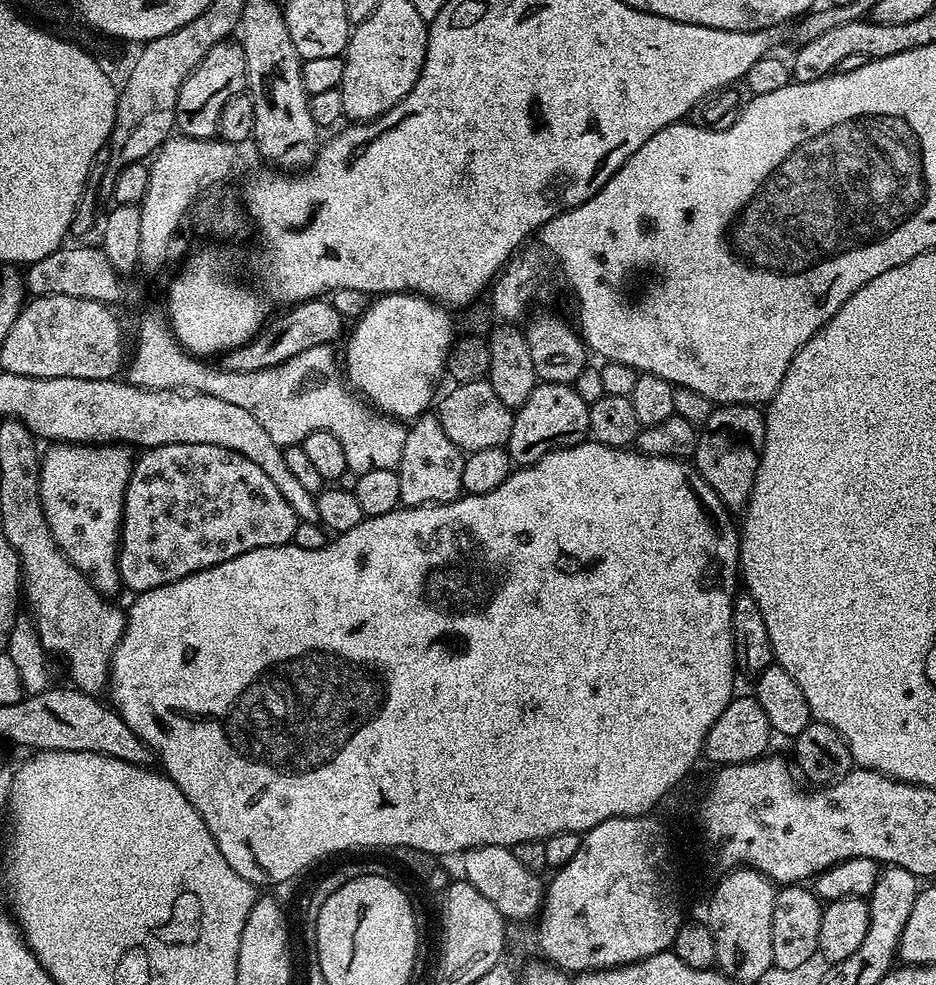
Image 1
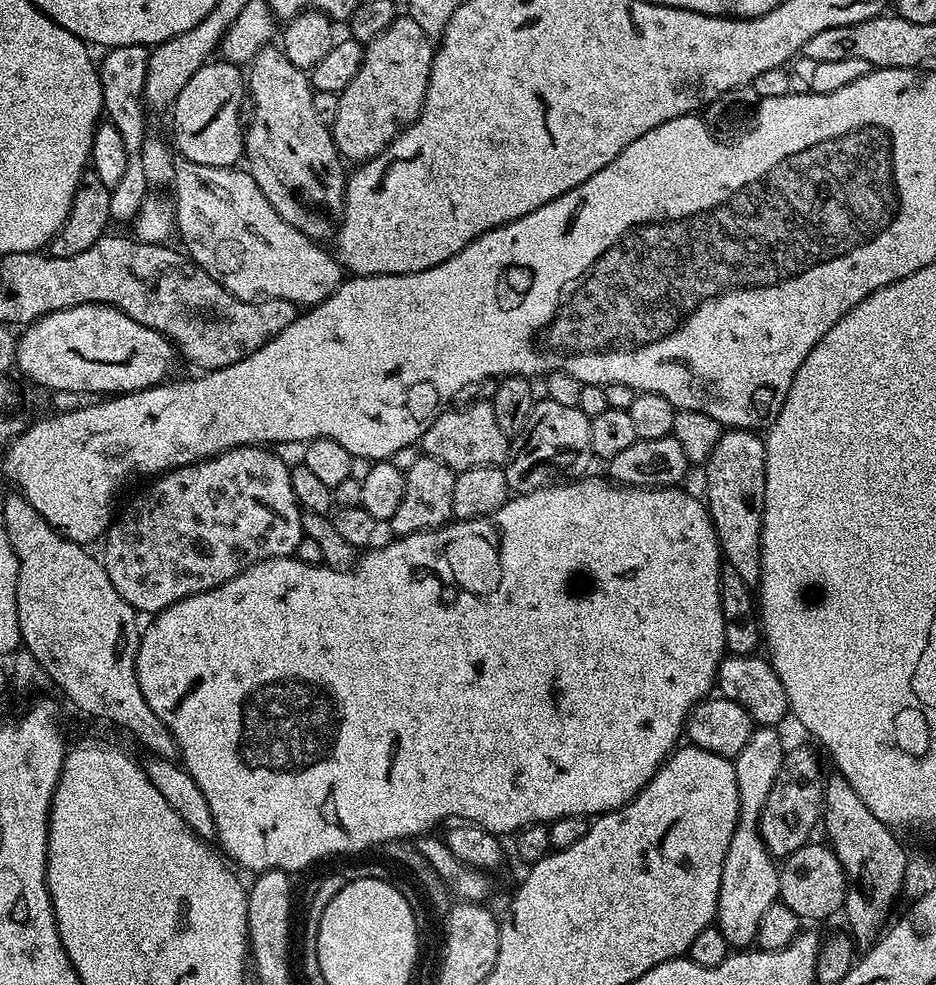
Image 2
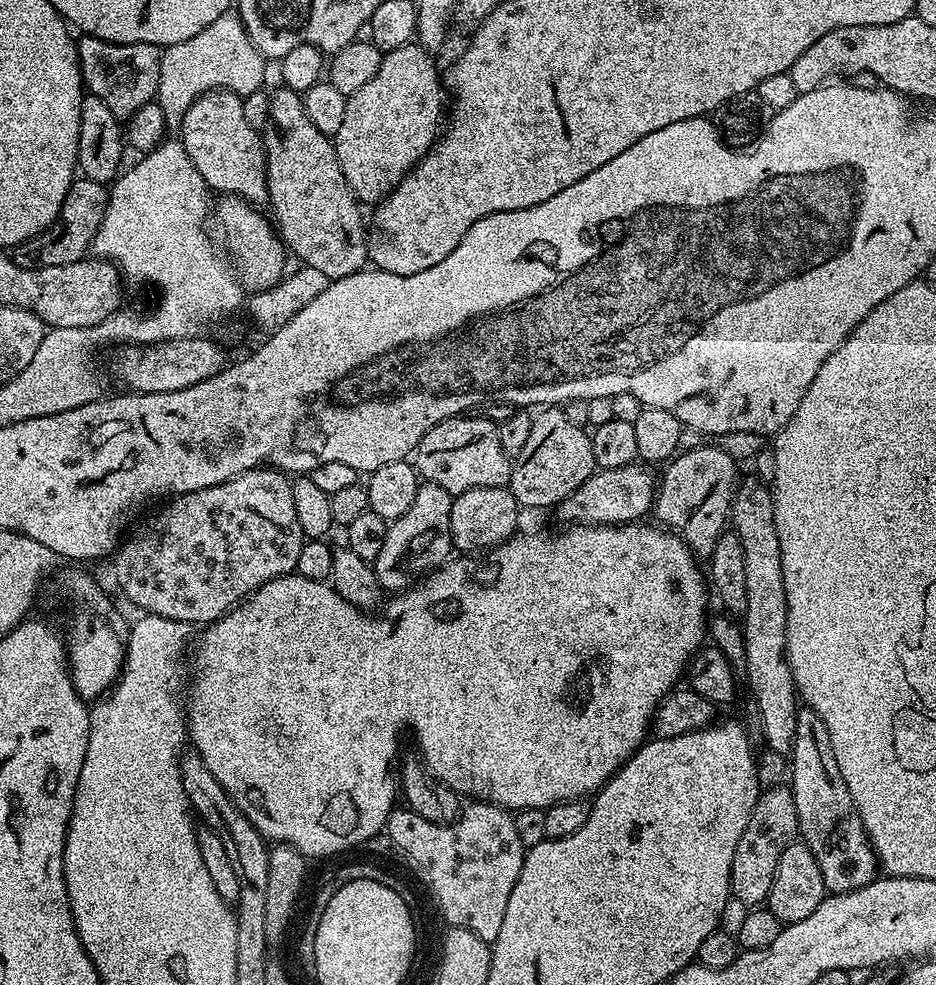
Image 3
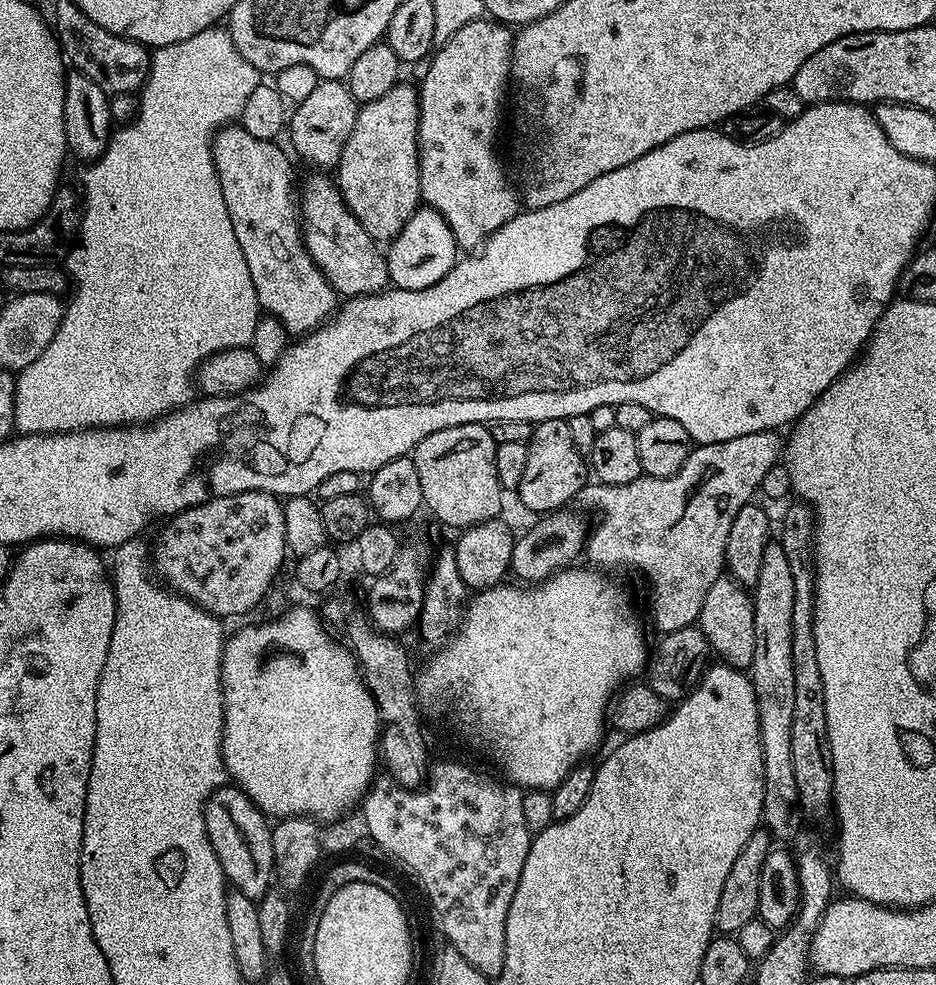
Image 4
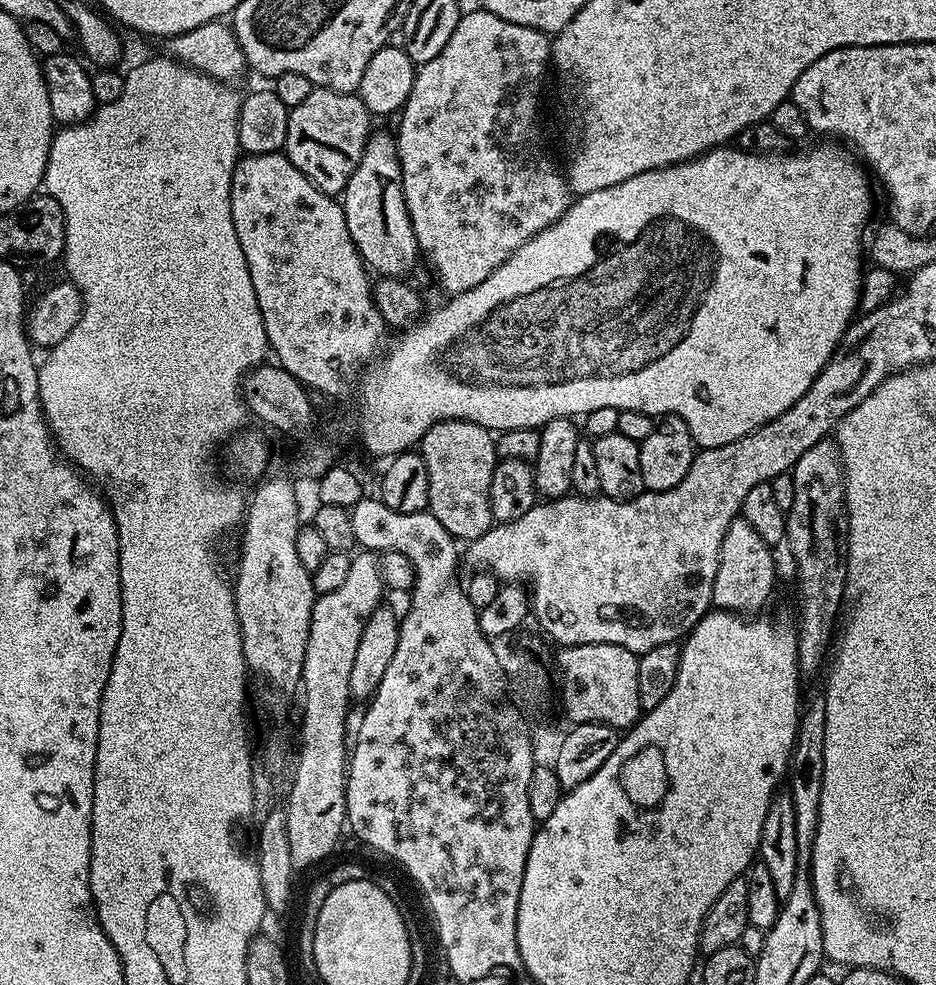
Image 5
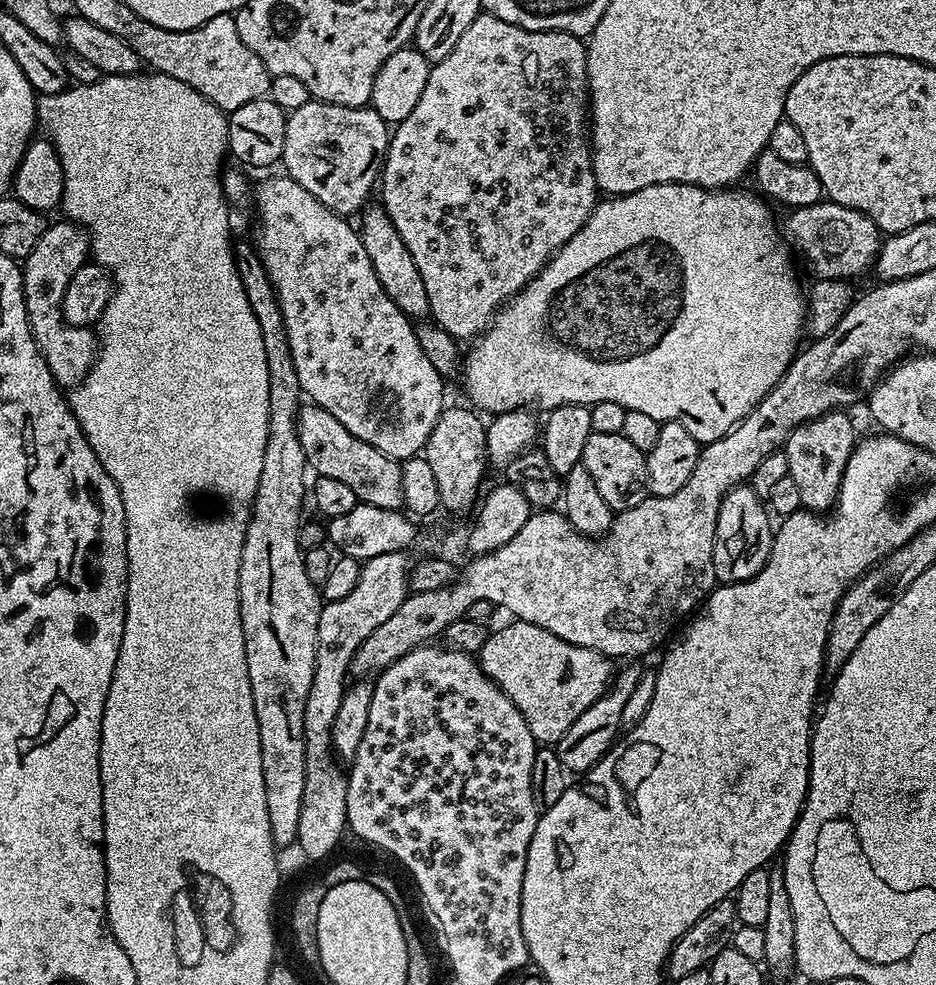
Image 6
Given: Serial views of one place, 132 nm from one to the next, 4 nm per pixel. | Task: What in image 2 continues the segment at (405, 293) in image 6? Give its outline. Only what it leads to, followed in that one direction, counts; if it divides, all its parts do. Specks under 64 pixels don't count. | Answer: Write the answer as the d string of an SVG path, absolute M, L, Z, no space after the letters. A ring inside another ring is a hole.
M407 14L397 15L394 22L390 22L390 26L386 26L386 30L382 30L382 34L378 34L378 38L374 38L366 45L364 49L364 61L362 66L358 68L358 74L354 74L354 82L350 82L350 86L346 86L344 92L339 93L340 101L338 102L338 114L334 118L334 122L330 125L332 140L336 143L336 148L340 152L341 157L345 161L356 160L352 162L363 162L373 160L392 139L403 132L416 120L420 118L420 112L424 108L424 99L428 93L428 83L430 82L430 70L432 69L432 58L434 55L434 40L426 34L426 30L422 30L422 26L418 26L418 22L414 22L414 18Z

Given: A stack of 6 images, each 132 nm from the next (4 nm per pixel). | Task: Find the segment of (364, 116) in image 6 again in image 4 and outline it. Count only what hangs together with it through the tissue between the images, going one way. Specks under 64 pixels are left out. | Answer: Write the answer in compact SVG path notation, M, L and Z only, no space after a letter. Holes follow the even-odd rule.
M321 80L318 86L314 86L313 92L306 97L306 102L295 105L290 116L290 132L292 128L292 144L296 152L308 164L313 164L313 169L335 169L340 162L340 155L346 146L346 138L350 138L350 130L354 130L358 102L352 97L352 92L344 80Z

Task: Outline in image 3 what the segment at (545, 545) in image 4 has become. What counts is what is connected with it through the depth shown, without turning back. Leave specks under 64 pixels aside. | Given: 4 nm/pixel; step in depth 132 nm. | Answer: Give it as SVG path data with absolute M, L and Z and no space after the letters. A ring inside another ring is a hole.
M637 462L622 467L597 469L562 503L555 505L554 513L561 520L561 525L575 526L577 524L629 524L635 523L655 505L655 495L658 487L656 476L647 465Z

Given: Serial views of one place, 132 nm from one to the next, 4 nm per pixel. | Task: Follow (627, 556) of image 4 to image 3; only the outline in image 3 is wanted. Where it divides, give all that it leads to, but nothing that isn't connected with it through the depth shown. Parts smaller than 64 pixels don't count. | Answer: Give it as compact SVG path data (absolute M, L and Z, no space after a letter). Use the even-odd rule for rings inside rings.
M701 446L681 451L667 461L655 495L654 515L663 527L675 530L697 557L712 555L714 542L726 531L732 510L732 497L738 487L738 461L719 446Z

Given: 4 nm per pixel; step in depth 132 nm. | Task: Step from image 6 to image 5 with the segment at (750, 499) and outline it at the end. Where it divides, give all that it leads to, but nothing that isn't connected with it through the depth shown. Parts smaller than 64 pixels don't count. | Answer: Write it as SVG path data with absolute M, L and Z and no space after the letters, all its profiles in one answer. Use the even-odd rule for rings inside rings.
M742 518L732 520L723 536L719 562L714 578L712 605L721 611L737 614L754 614L768 600L776 578L771 547L755 533L754 528Z

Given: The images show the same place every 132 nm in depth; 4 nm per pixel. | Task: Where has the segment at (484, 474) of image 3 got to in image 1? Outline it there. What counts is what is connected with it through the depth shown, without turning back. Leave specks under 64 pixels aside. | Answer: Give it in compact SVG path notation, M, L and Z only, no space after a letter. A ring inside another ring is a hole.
M487 379L456 384L442 396L438 400L440 421L450 442L454 442L454 446L458 446L461 452L467 454L507 445L514 412L506 406L506 402L502 402L502 398L498 398L498 394L494 394L494 386L490 386Z

